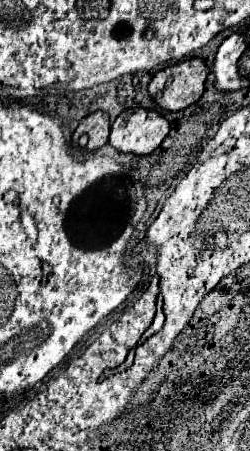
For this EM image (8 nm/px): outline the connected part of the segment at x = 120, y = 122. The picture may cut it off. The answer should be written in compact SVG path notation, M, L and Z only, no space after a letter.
M143 107L125 109L111 125L109 143L123 153L147 155L169 135L169 121L157 111Z

